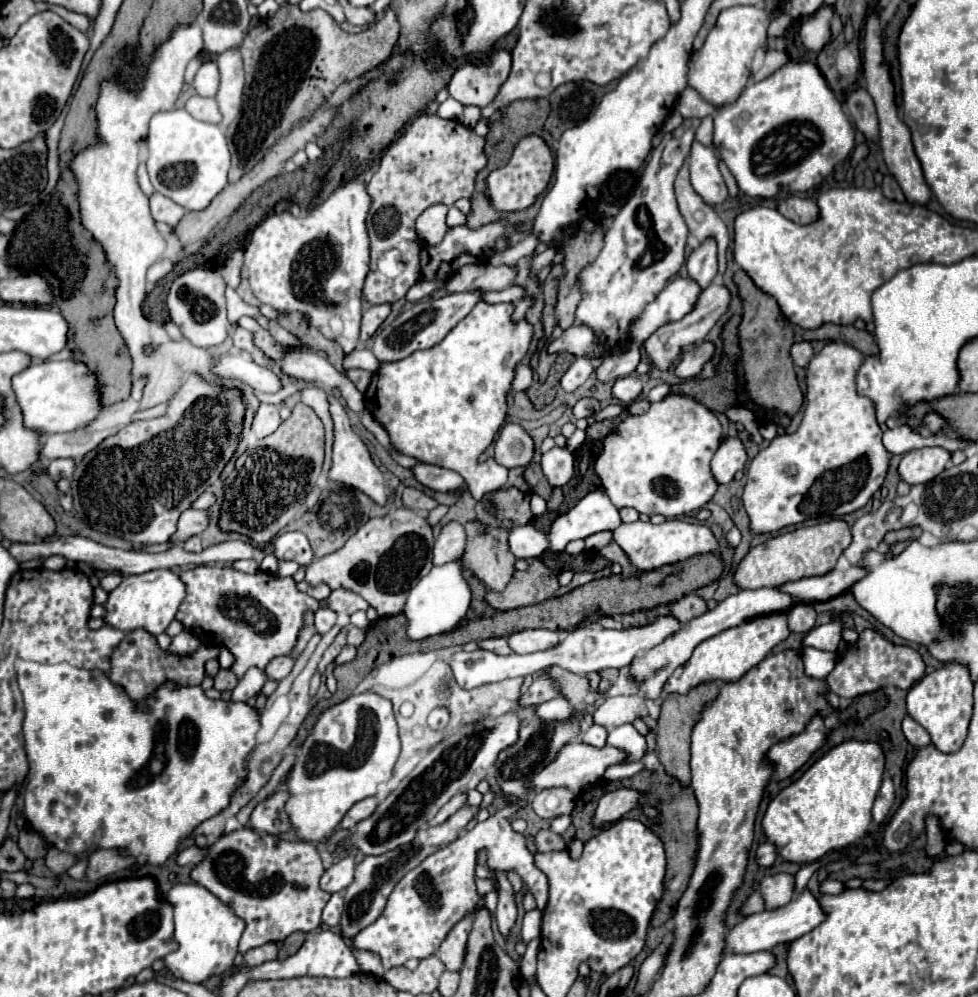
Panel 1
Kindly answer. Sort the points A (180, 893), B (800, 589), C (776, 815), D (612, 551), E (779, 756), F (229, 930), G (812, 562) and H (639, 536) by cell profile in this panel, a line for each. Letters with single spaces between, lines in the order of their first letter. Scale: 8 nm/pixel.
A F
B
C
D
E
G
H

